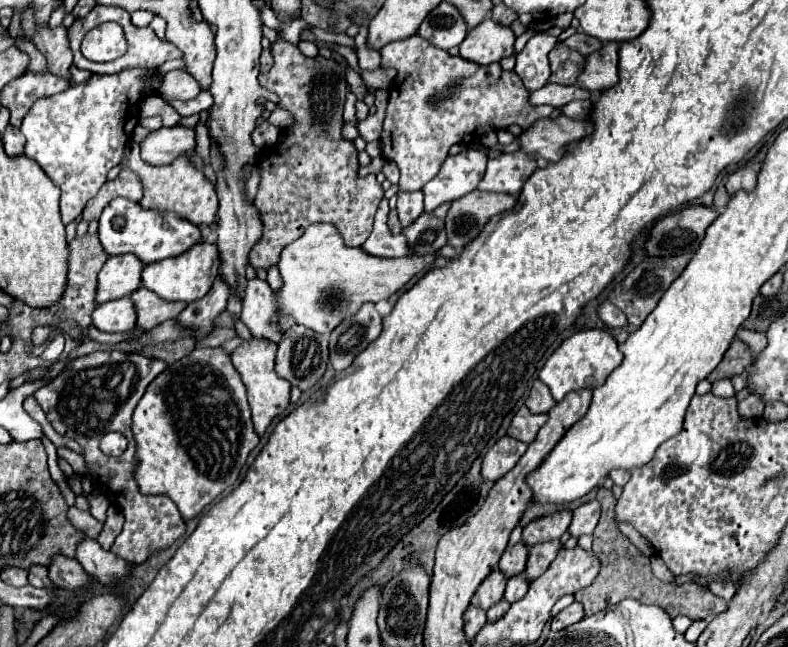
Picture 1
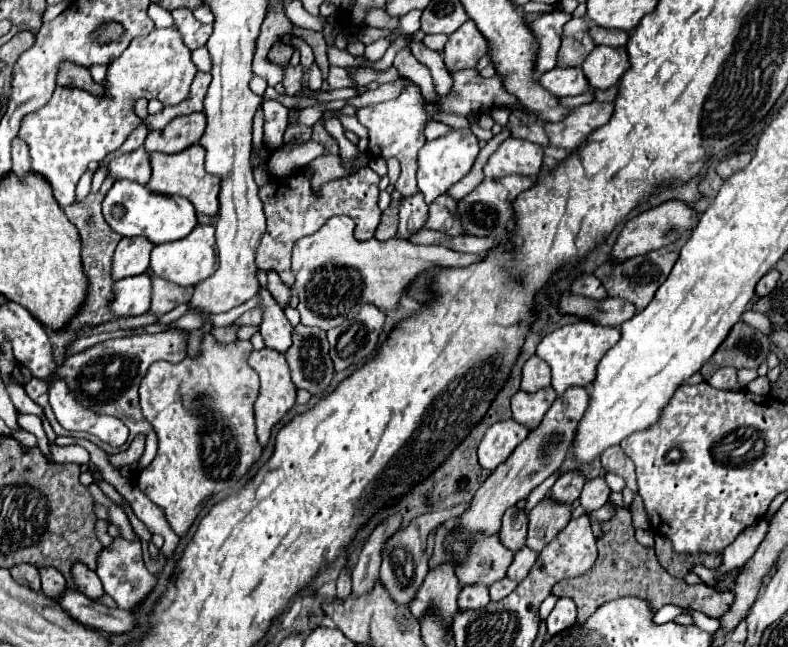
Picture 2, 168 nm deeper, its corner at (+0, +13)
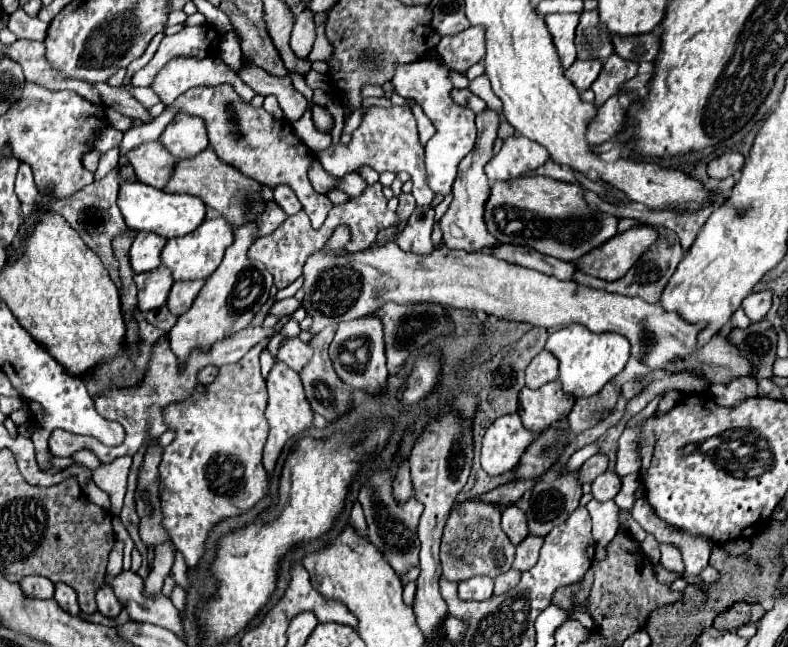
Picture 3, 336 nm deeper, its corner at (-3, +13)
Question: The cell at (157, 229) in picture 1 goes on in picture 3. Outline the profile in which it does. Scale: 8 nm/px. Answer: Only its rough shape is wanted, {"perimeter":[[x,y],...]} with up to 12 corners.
{"perimeter":[[121,182],[117,204],[129,230],[167,240],[205,218],[197,196]]}

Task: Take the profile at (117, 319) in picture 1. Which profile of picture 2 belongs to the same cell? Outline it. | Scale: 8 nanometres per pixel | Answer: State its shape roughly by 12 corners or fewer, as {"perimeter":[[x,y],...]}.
{"perimeter":[[150,274],[116,280],[112,312],[140,316],[152,300]]}

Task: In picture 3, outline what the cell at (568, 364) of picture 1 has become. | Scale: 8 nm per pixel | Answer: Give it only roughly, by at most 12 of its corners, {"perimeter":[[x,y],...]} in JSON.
{"perimeter":[[571,324],[545,350],[563,392],[587,398],[625,368],[631,344]]}

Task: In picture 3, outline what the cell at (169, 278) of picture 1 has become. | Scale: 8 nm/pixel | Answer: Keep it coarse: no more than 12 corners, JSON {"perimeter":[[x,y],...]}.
{"perimeter":[[205,220],[167,240],[161,262],[175,280],[207,280],[219,268],[233,228]]}

